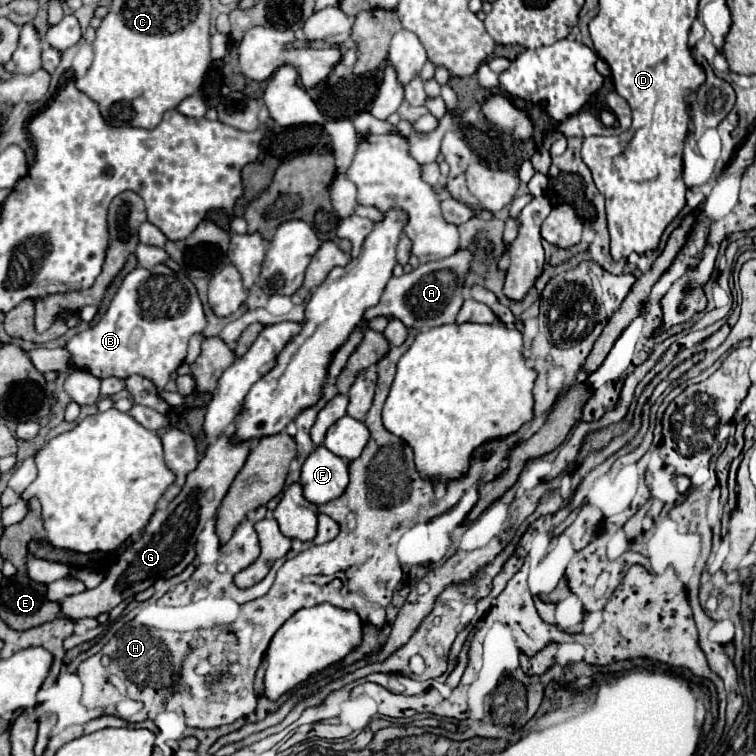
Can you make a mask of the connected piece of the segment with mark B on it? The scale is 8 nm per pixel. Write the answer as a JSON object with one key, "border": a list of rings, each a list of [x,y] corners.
{"border":[[[158,264],[152,270],[132,270],[124,278],[100,322],[78,332],[64,344],[64,348],[68,350],[74,368],[86,370],[96,378],[146,376],[154,380],[162,398],[170,406],[180,406],[184,398],[180,394],[164,392],[164,386],[170,380],[170,374],[184,362],[190,336],[202,332],[204,326],[206,318],[196,286],[184,274],[170,270],[166,264]]]}

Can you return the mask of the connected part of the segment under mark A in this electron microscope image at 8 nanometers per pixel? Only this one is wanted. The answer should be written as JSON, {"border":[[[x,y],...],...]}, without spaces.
{"border":[[[458,250],[450,258],[420,264],[412,272],[408,272],[408,274],[404,272],[398,278],[392,276],[384,288],[380,302],[374,308],[368,308],[364,312],[360,326],[368,326],[368,322],[376,316],[392,316],[392,318],[402,320],[408,328],[418,328],[418,330],[454,322],[456,314],[464,302],[462,286],[464,286],[468,270],[470,270],[470,254],[466,250]]]}

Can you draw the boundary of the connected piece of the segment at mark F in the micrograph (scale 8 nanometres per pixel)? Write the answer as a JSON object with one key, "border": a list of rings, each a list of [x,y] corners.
{"border":[[[316,446],[302,464],[300,484],[306,500],[316,506],[326,504],[344,494],[348,486],[348,464],[324,446]]]}

